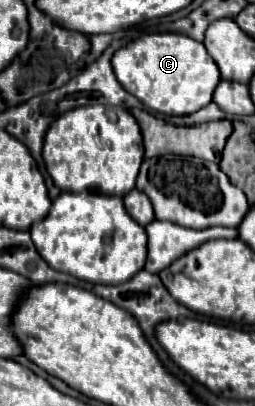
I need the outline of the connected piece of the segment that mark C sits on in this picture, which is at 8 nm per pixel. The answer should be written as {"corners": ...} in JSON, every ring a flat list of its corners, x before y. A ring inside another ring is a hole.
{"corners":[[146,34,124,48,116,50,112,56,112,68,122,88,136,96,148,108,178,116,192,114,212,100,214,88,220,82,220,72,216,62,208,56,202,42,196,42,184,34]]}

